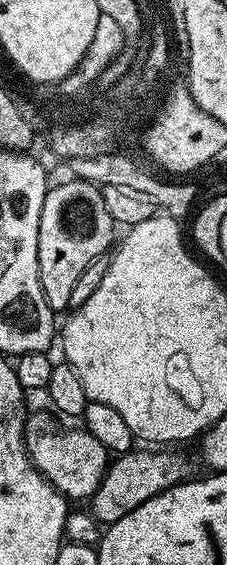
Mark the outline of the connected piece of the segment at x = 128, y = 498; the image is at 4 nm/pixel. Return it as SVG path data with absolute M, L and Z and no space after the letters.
M135 448L129 454L119 454L109 463L102 483L96 488L88 506L99 523L109 524L128 516L132 508L140 508L144 500L152 500L160 491L177 486L191 477L190 462L178 448Z

